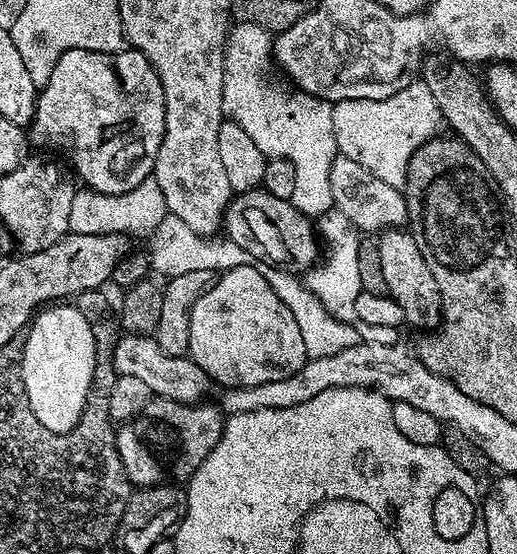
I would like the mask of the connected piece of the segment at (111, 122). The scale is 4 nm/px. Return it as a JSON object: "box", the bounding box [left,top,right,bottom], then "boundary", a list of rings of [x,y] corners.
{"box":[33,49,165,194],"boundary":[[[67,49],[61,54],[59,61],[55,61],[51,77],[47,77],[47,81],[40,88],[33,123],[38,133],[51,146],[65,151],[64,158],[71,164],[76,178],[86,188],[103,194],[125,194],[153,174],[155,157],[159,153],[159,145],[165,132],[163,85],[153,63],[142,51],[122,49],[110,53]]]}

